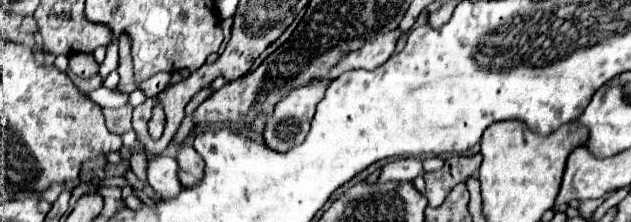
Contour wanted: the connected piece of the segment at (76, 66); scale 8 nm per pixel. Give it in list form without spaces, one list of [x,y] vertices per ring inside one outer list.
[[[79,53],[79,55],[69,57],[69,69],[79,77],[89,79],[99,73],[99,63],[95,61],[93,53]]]

